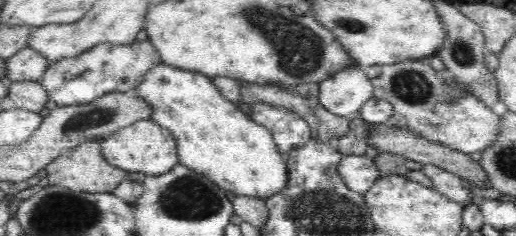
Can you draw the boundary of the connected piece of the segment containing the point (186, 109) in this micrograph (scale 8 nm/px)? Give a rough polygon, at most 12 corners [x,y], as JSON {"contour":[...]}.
{"contour":[[157,62],[130,95],[179,163],[225,191],[283,189],[271,133],[211,78]]}

